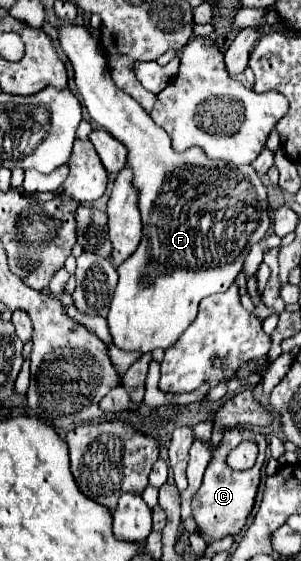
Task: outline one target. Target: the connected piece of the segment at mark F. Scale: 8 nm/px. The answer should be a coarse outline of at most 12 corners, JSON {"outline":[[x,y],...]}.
{"outline":[[79,23],[57,27],[91,119],[135,173],[113,345],[171,347],[271,225],[251,165],[173,151]]}

